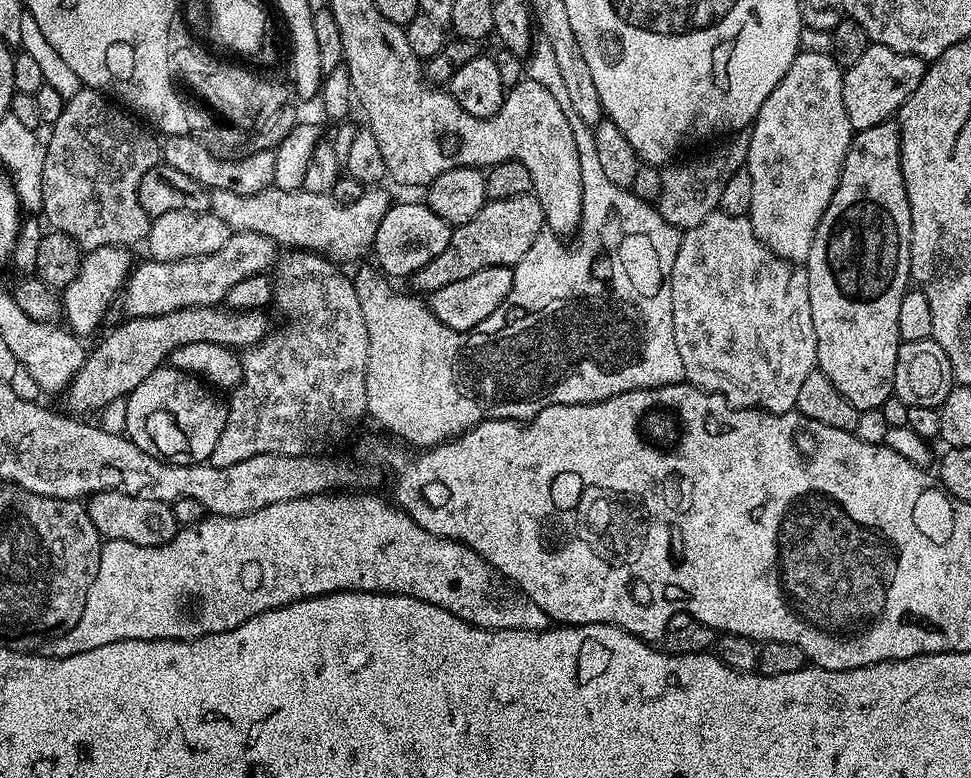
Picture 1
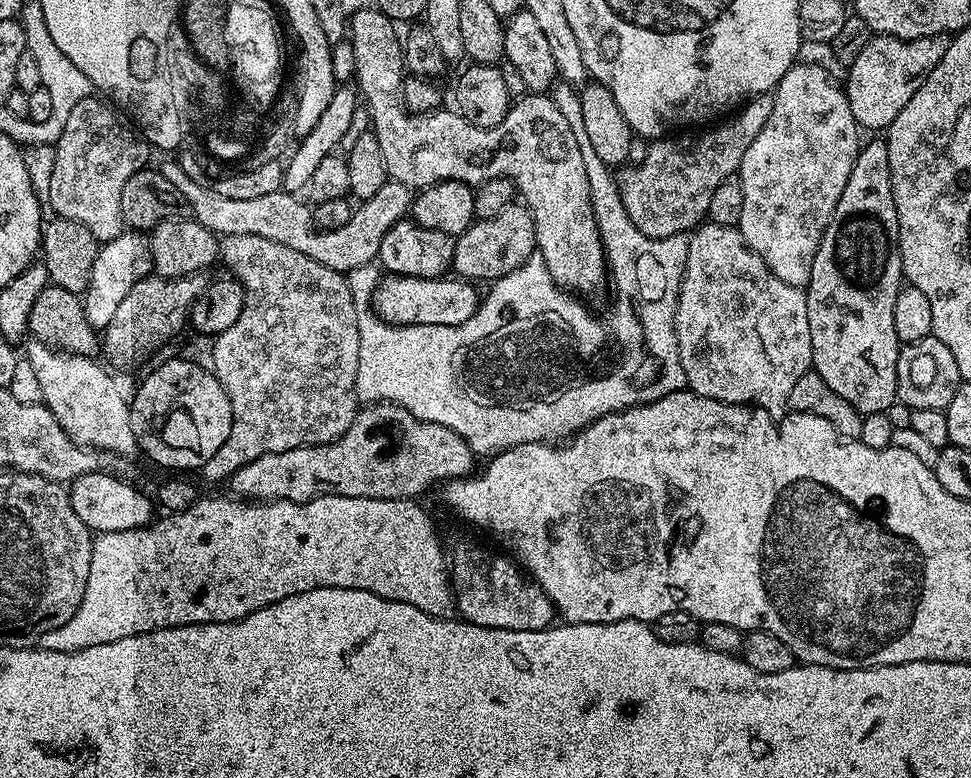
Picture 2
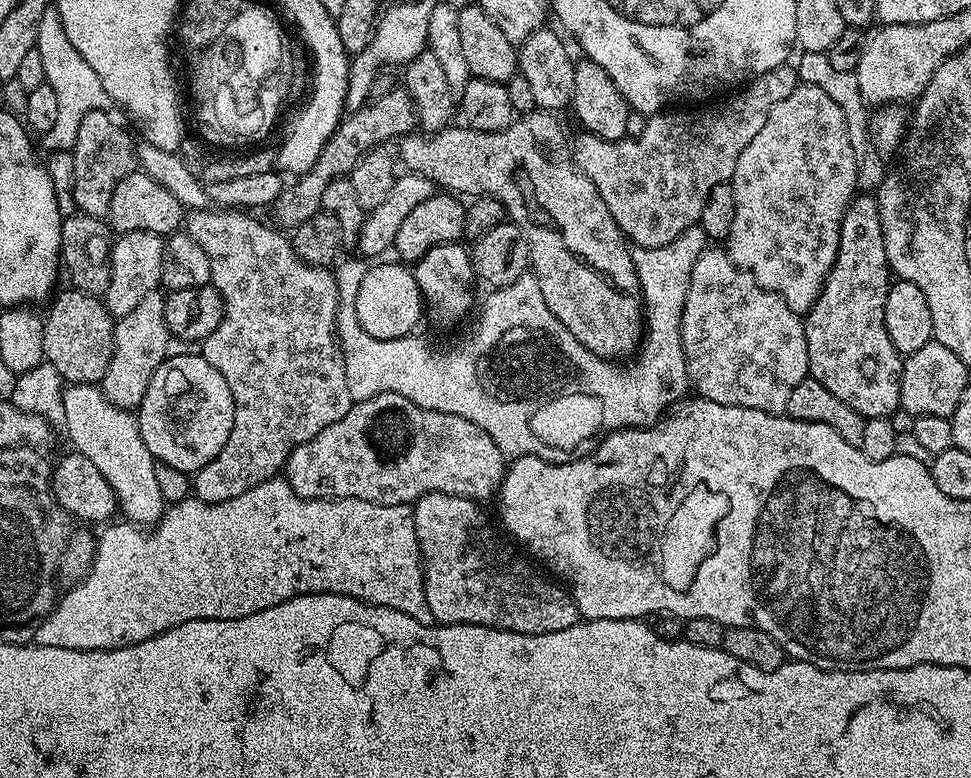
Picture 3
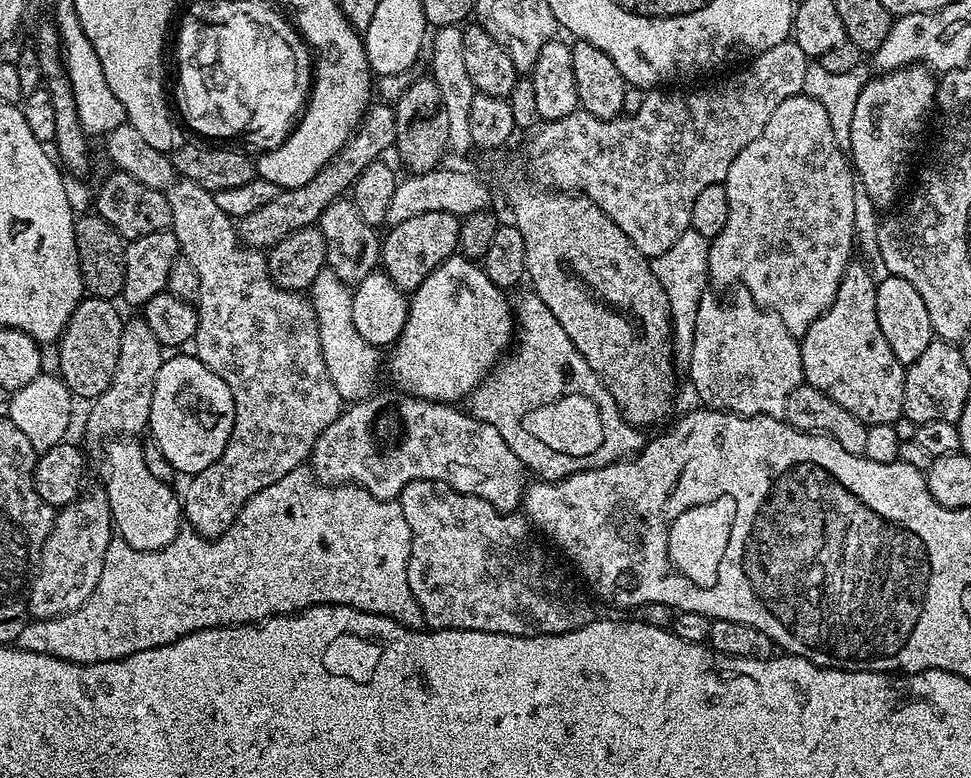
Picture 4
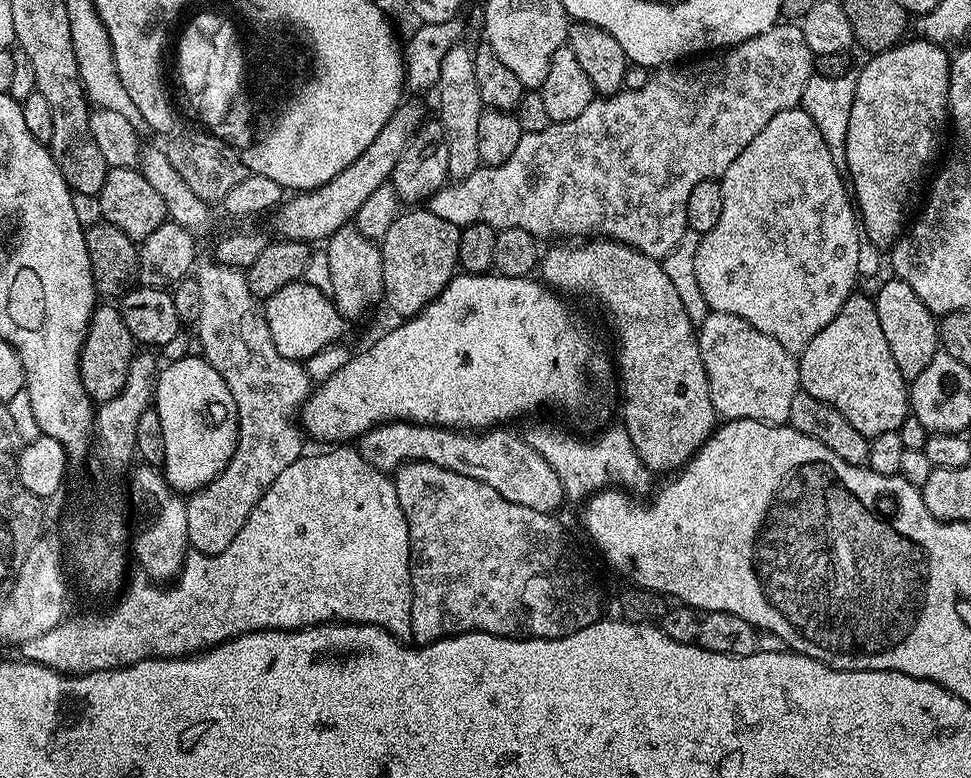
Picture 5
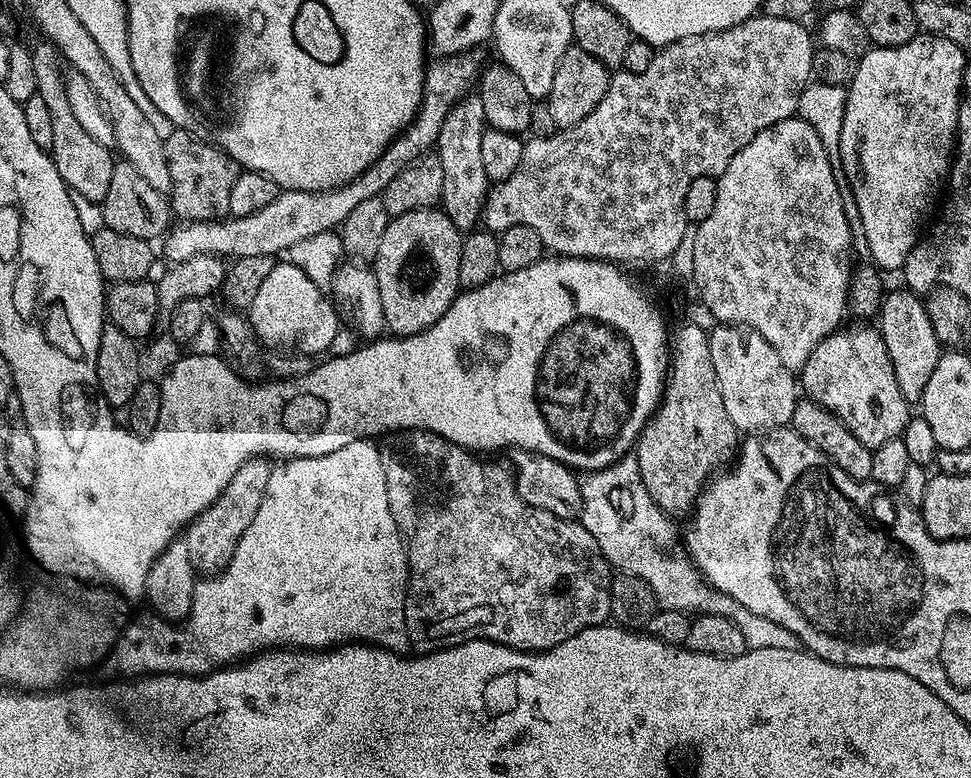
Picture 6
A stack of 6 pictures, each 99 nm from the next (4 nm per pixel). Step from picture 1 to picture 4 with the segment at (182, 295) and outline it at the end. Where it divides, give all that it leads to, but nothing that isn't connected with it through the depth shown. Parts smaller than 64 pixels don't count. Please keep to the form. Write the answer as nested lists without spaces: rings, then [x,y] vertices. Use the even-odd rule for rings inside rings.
[[[143,318],[129,319],[122,330],[122,350],[118,350],[118,370],[114,370],[114,382],[106,386],[101,396],[91,401],[88,425],[84,432],[94,443],[103,445],[113,438],[136,438],[149,427],[154,402],[154,386],[158,370],[164,365],[165,349],[161,348],[154,330]]]

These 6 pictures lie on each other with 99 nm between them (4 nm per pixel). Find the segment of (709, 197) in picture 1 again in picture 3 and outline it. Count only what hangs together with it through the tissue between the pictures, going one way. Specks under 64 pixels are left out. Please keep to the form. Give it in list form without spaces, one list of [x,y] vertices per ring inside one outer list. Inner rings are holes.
[[[783,64],[720,98],[725,100],[697,107],[697,112],[665,110],[647,117],[642,134],[632,139],[603,140],[580,134],[571,145],[572,159],[580,173],[594,182],[606,210],[635,247],[672,244],[682,230],[699,221],[710,190],[731,181],[742,150],[766,126],[770,110],[794,94],[797,83],[795,67]]]

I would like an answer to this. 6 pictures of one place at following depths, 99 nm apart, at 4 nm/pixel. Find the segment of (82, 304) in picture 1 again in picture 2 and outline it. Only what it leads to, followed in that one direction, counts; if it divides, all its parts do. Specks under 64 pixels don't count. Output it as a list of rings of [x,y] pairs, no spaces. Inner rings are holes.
[[[125,230],[118,238],[105,241],[95,256],[87,290],[82,294],[87,320],[93,328],[103,330],[114,318],[115,311],[135,282],[151,275],[152,250],[149,239],[139,231]]]

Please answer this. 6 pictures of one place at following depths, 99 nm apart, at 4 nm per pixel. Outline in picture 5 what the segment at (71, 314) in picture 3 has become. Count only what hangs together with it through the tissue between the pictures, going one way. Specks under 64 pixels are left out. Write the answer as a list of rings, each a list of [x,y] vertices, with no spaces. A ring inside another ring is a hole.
[[[104,302],[93,308],[88,320],[88,328],[80,342],[80,381],[86,394],[94,402],[114,398],[126,386],[126,370],[134,355],[134,341],[126,322],[122,322],[119,307],[112,302]]]

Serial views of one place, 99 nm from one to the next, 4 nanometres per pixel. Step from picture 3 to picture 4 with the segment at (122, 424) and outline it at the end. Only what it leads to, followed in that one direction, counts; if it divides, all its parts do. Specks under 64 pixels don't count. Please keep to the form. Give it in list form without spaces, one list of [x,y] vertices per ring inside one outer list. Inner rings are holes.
[[[113,438],[107,441],[104,452],[104,481],[110,514],[119,539],[134,550],[162,550],[174,542],[182,527],[182,500],[172,493],[173,485],[159,481],[150,474],[143,458],[143,447],[132,438]]]

